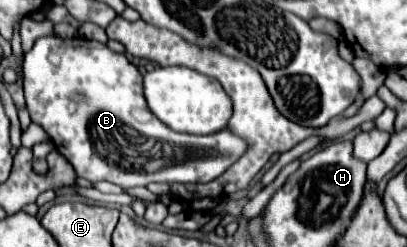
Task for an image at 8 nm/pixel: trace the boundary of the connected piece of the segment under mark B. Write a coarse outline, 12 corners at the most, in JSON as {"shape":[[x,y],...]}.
{"shape":[[83,37],[25,53],[31,121],[91,183],[207,183],[249,149],[147,107]]}

